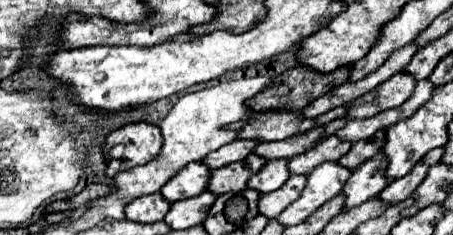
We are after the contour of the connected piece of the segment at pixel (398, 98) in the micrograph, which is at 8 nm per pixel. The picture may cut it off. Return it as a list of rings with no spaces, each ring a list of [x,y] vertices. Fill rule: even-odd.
[[[399,72],[387,82],[383,82],[379,88],[363,94],[363,98],[351,102],[347,118],[369,118],[375,116],[377,112],[397,108],[411,96],[415,84],[417,80],[411,74]]]

